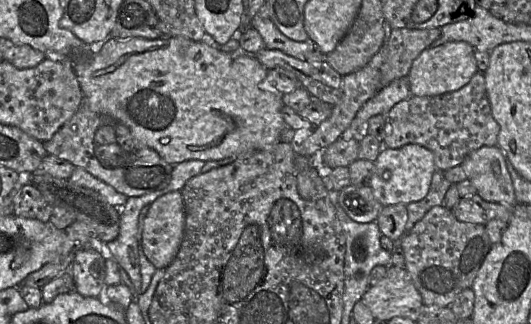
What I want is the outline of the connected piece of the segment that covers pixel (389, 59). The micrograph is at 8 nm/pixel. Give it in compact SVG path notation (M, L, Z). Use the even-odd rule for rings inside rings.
M441 28L393 29L381 67L381 86L408 76L413 61L440 36Z

